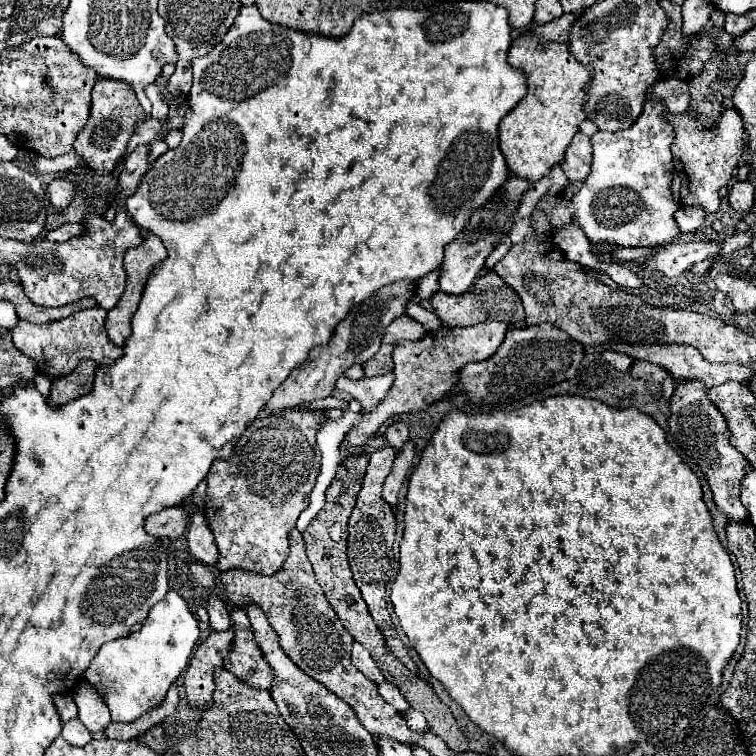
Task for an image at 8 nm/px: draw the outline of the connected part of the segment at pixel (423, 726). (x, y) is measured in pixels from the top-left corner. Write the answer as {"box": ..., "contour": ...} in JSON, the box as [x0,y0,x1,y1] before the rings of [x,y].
{"box":[404,709,428,731],"contour":[[[408,709],[408,711],[404,713],[404,719],[408,721],[410,729],[414,729],[414,731],[428,731],[428,723],[426,723],[426,719],[424,719],[424,715],[422,715],[420,711]]]}

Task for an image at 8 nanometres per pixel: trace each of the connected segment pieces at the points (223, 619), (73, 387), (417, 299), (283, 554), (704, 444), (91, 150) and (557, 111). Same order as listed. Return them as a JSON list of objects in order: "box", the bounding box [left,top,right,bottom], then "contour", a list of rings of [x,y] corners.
[{"box":[206,593,230,631],"contour":[[[210,593],[206,609],[208,609],[208,615],[210,615],[210,629],[222,631],[222,629],[226,629],[230,625],[228,605],[226,605],[226,601],[218,593]]]},{"box":[50,361,98,405],"contour":[[[80,361],[74,373],[68,373],[66,377],[52,379],[52,389],[50,389],[50,405],[60,405],[66,403],[68,399],[80,397],[92,389],[94,381],[94,369],[98,367],[96,361]]]},{"box":[412,269,438,303],"contour":[[[438,269],[432,271],[432,273],[428,273],[426,277],[422,277],[422,279],[418,281],[418,285],[416,285],[416,289],[414,289],[414,299],[412,299],[412,303],[422,303],[422,301],[426,301],[428,297],[432,297],[436,291],[438,291]]]},{"box":[206,409,326,575],"contour":[[[288,409],[282,413],[272,413],[268,417],[252,421],[244,435],[232,449],[232,455],[224,461],[214,461],[206,481],[206,519],[214,533],[214,541],[220,551],[218,569],[244,569],[262,575],[276,573],[288,557],[288,535],[296,527],[298,515],[308,507],[310,491],[320,473],[320,453],[316,445],[318,425],[326,419],[326,409],[304,411]]]},{"box":[668,379,752,523],"contour":[[[686,379],[682,385],[676,387],[670,403],[670,417],[668,427],[678,443],[678,447],[692,459],[692,463],[704,473],[712,493],[714,503],[718,511],[728,521],[748,523],[750,515],[746,513],[742,501],[740,501],[740,485],[746,469],[752,469],[750,461],[740,455],[728,441],[728,429],[724,423],[724,417],[718,413],[718,409],[708,401],[706,387],[698,379]]]},{"box":[74,79,146,177],"contour":[[[98,79],[92,89],[92,107],[88,123],[82,127],[82,133],[78,133],[74,141],[74,151],[78,151],[84,163],[82,167],[86,167],[92,175],[98,177],[110,175],[118,161],[124,157],[126,145],[134,133],[134,125],[142,119],[146,119],[146,113],[140,107],[130,85],[114,79]]]},{"box":[500,31,592,183],"contour":[[[530,31],[514,39],[508,53],[508,63],[526,75],[528,93],[500,121],[500,151],[508,169],[516,177],[534,183],[546,177],[546,173],[550,173],[550,169],[564,159],[570,139],[578,133],[578,123],[586,119],[582,109],[586,95],[582,87],[588,83],[592,73],[572,57],[566,43],[540,43],[530,35]]]}]

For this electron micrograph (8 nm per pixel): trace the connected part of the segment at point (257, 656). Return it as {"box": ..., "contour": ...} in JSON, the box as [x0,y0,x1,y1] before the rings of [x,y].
{"box":[224,609,274,691],"contour":[[[234,609],[232,625],[236,637],[232,651],[224,661],[224,669],[234,673],[240,681],[246,681],[246,685],[270,691],[270,685],[274,685],[274,671],[266,665],[266,659],[258,649],[248,615],[242,609]]]}

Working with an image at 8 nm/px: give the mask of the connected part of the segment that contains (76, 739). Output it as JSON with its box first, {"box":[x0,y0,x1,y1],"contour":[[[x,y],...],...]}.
{"box":[62,719,92,745],"contour":[[[70,719],[68,723],[64,723],[62,737],[66,737],[72,745],[86,745],[92,739],[90,733],[84,729],[80,719]]]}

